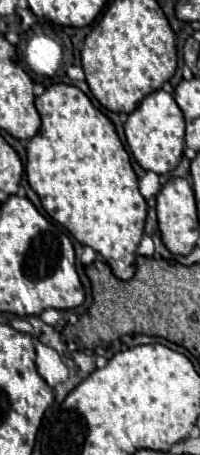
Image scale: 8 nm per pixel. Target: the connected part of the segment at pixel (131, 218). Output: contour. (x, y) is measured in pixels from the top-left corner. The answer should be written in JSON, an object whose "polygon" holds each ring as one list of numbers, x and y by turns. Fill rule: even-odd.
{"polygon":[[57,83,51,85,41,97,35,99,41,115,41,129,27,145,27,179,37,191,43,209,51,219,61,223,73,233,77,241,93,247,111,265,113,275,119,279,131,279,135,273,137,245,143,237,147,203,137,187,137,175,131,167,131,159,115,131,115,125,105,117,91,99,75,85]]}

